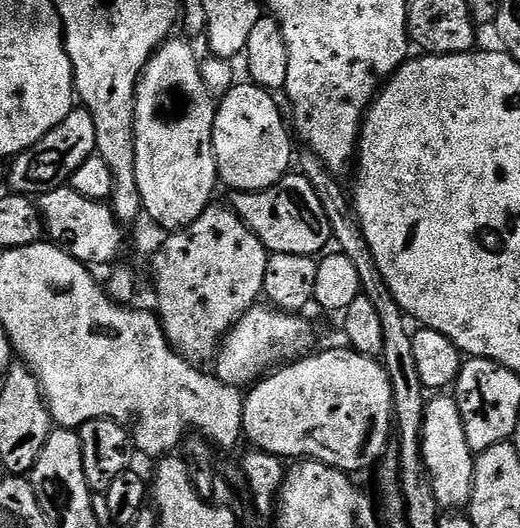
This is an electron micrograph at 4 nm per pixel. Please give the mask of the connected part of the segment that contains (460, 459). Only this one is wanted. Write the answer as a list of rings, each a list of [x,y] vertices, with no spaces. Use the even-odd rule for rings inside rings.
[[[435,395],[427,402],[423,416],[423,458],[440,510],[463,511],[471,504],[477,454],[469,447],[469,439],[465,439],[458,400],[447,396],[451,395]]]

